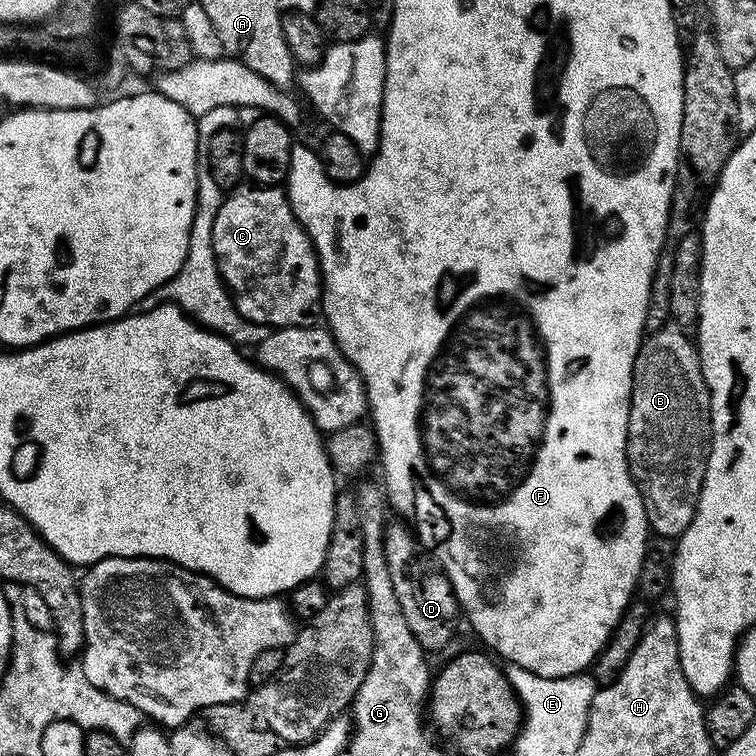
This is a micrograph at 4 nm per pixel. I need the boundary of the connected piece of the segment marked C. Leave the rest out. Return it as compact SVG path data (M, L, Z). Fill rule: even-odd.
M248 182L231 189L218 210L218 218L214 218L214 254L224 287L231 292L236 308L250 322L268 325L272 330L302 328L311 325L315 321L312 319L321 311L320 262L312 239L298 222L283 187Z

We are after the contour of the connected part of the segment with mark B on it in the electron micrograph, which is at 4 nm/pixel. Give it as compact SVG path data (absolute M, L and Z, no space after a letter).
M669 322L656 333L647 334L641 339L640 349L634 358L628 415L628 473L642 494L648 527L655 535L657 532L660 536L678 538L686 526L690 526L702 490L711 442L712 407L699 351L693 337L685 329Z

